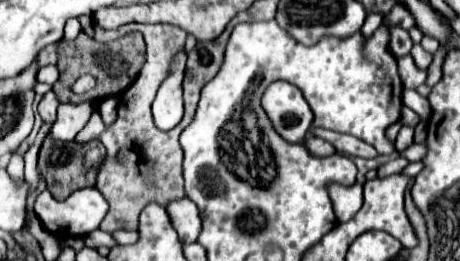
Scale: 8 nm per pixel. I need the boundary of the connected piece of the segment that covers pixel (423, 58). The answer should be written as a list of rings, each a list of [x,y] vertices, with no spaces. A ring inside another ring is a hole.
[[[413,45],[413,49],[411,49],[411,57],[413,57],[413,61],[415,61],[415,65],[417,65],[419,69],[427,69],[429,63],[431,63],[431,59],[433,59],[427,51],[423,51],[421,45]]]

